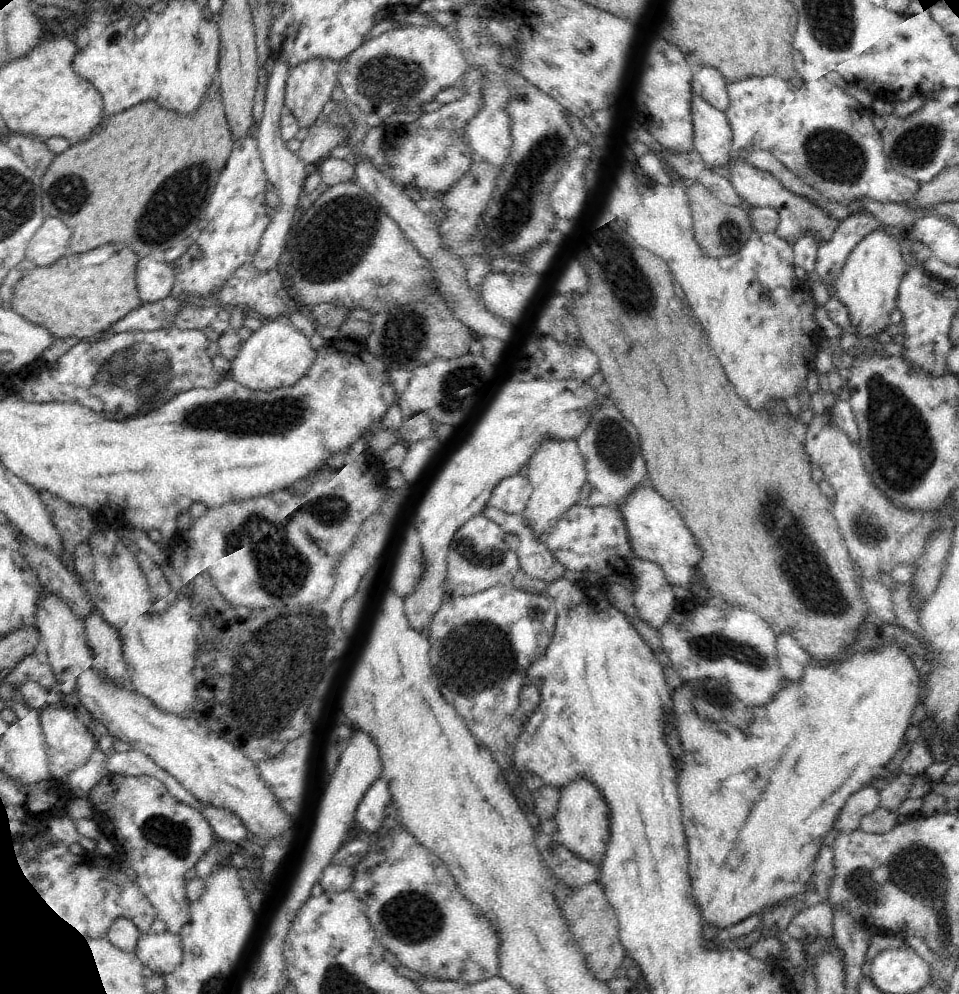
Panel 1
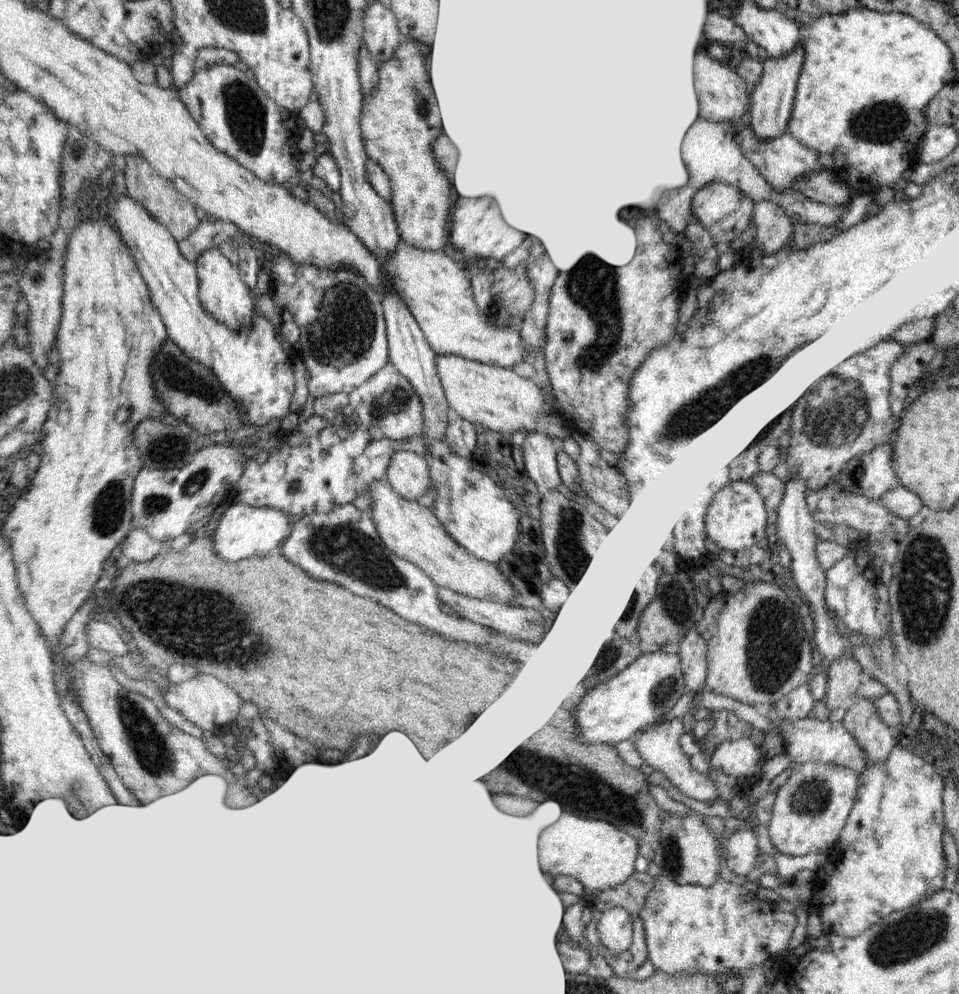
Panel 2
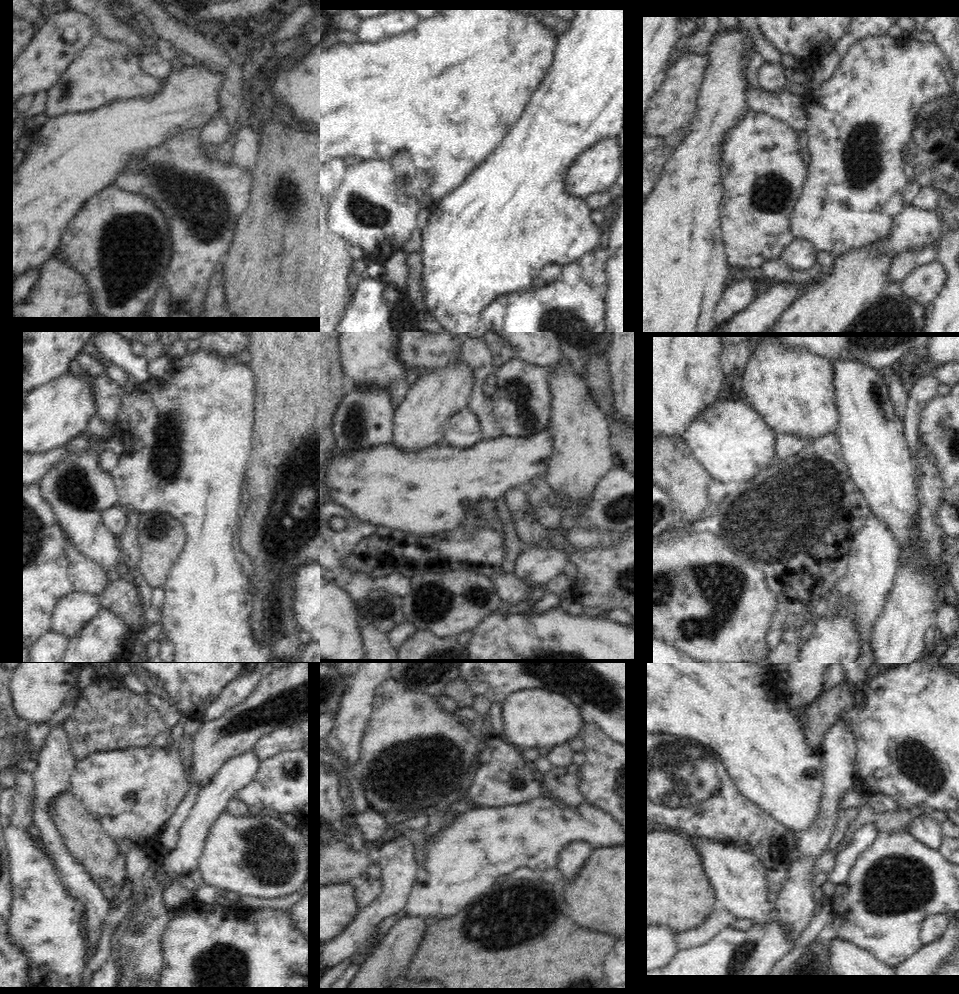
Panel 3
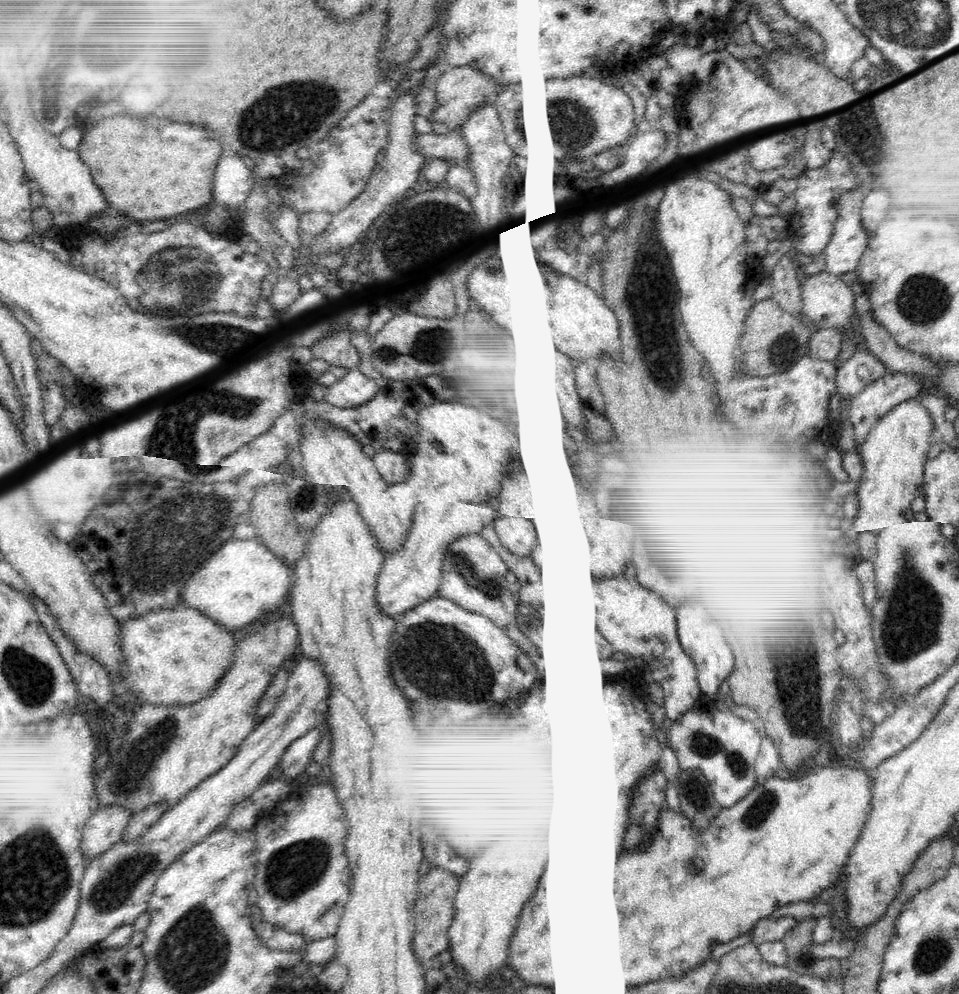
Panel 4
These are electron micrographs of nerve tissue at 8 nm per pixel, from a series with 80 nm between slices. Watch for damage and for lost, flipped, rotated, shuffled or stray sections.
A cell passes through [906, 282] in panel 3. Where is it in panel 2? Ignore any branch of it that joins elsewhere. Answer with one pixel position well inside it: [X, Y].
[382, 35]

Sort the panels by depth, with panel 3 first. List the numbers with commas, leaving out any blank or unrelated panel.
3, 1, 4, 2

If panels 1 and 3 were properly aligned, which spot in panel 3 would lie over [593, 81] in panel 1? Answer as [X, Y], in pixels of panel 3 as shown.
[144, 769]

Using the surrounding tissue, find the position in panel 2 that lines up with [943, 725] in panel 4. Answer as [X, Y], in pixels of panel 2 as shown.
[52, 711]

